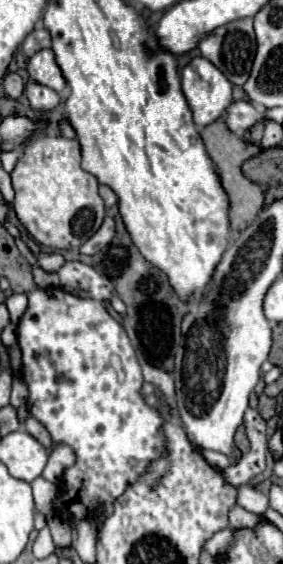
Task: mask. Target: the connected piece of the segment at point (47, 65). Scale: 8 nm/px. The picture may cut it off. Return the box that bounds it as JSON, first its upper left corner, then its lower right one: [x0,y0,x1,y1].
[28,49,66,93]

